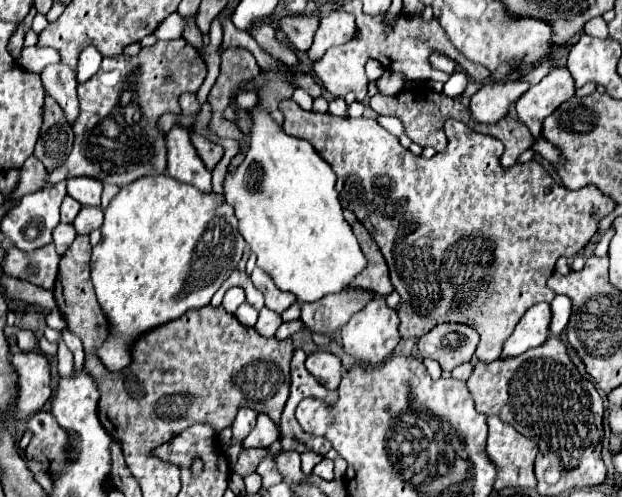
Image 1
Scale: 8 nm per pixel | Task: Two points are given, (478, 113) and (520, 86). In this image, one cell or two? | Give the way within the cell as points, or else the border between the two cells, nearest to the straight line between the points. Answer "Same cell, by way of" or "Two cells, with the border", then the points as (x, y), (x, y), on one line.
Same cell, by way of (491, 104)

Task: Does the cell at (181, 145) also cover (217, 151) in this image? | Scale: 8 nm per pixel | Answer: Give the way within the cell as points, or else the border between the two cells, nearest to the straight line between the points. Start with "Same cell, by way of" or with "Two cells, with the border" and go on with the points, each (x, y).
Two cells, with the border (190, 131), (190, 139), (192, 145), (195, 147), (195, 150), (197, 151), (199, 158), (201, 158), (201, 160), (203, 161), (203, 164), (211, 171)

